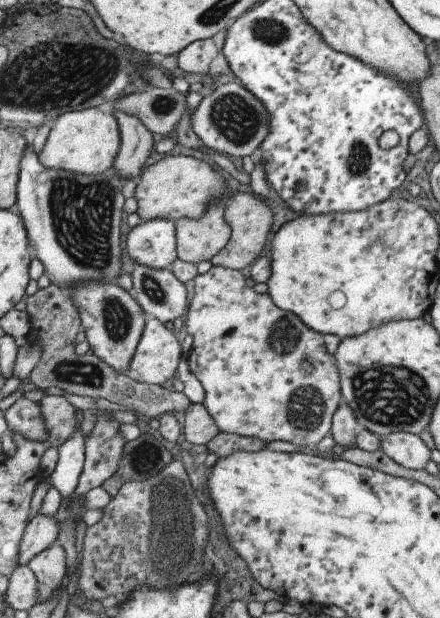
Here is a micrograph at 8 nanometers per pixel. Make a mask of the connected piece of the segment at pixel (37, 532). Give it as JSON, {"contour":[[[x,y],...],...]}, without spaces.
{"contour":[[[40,513],[34,515],[24,527],[20,545],[18,545],[17,566],[24,566],[41,550],[55,544],[59,527],[53,517],[46,517]]]}

